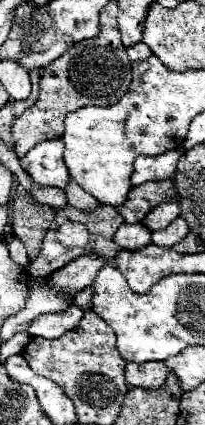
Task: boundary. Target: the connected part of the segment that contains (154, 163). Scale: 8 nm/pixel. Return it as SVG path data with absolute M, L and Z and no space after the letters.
M169 150L159 156L141 156L135 160L135 172L131 176L131 184L139 186L143 182L159 182L173 180L177 160L181 158L181 150Z

